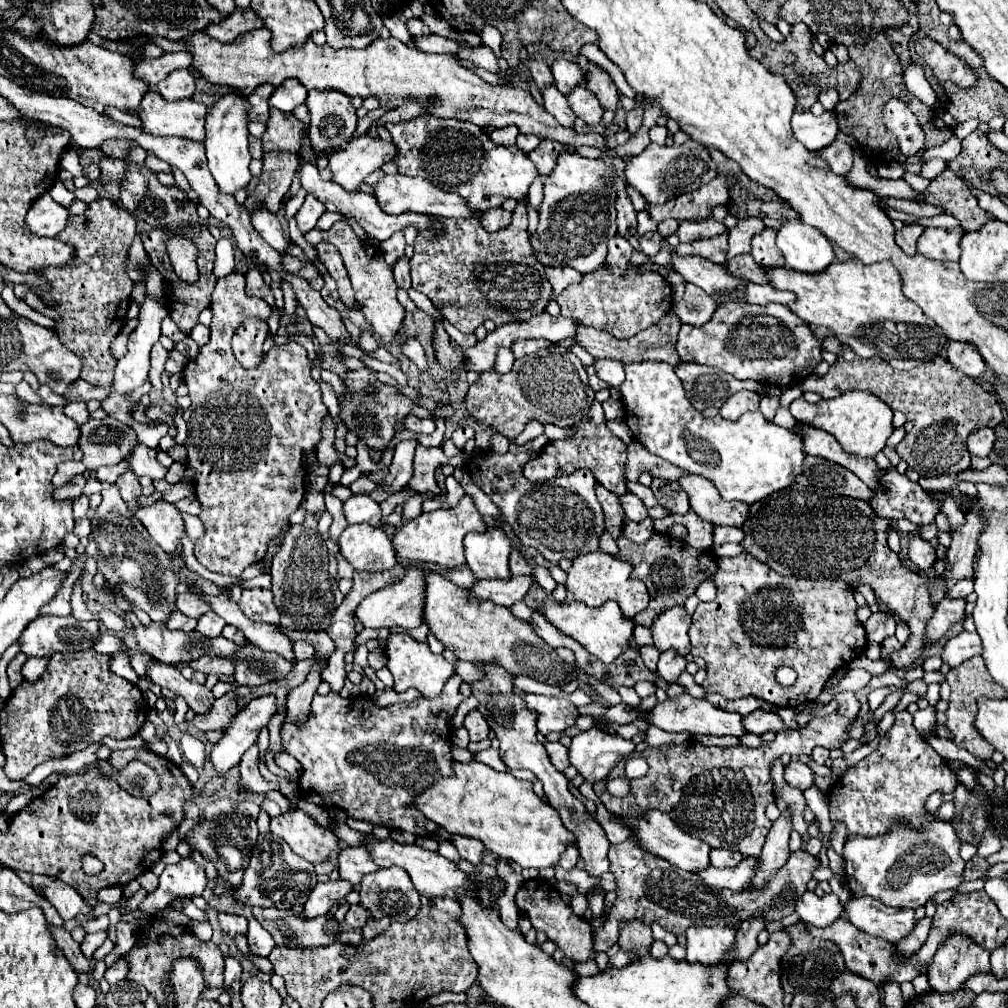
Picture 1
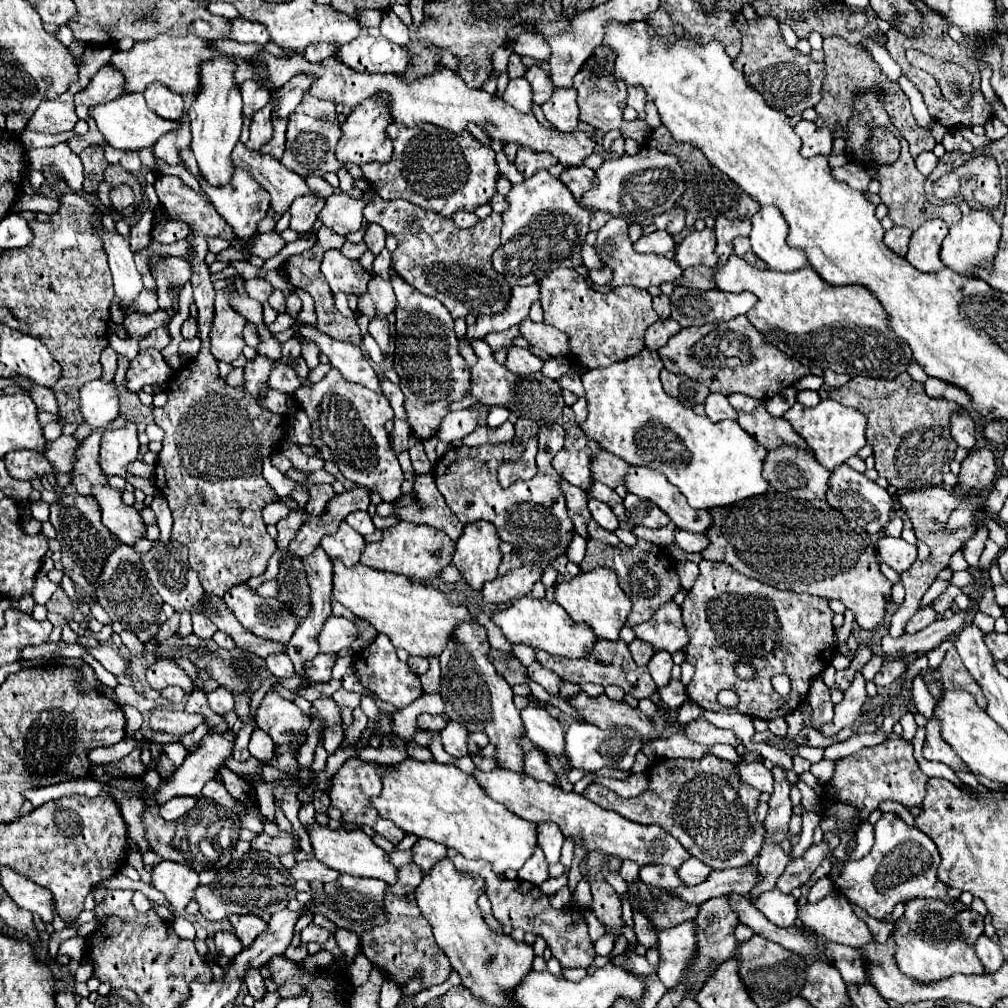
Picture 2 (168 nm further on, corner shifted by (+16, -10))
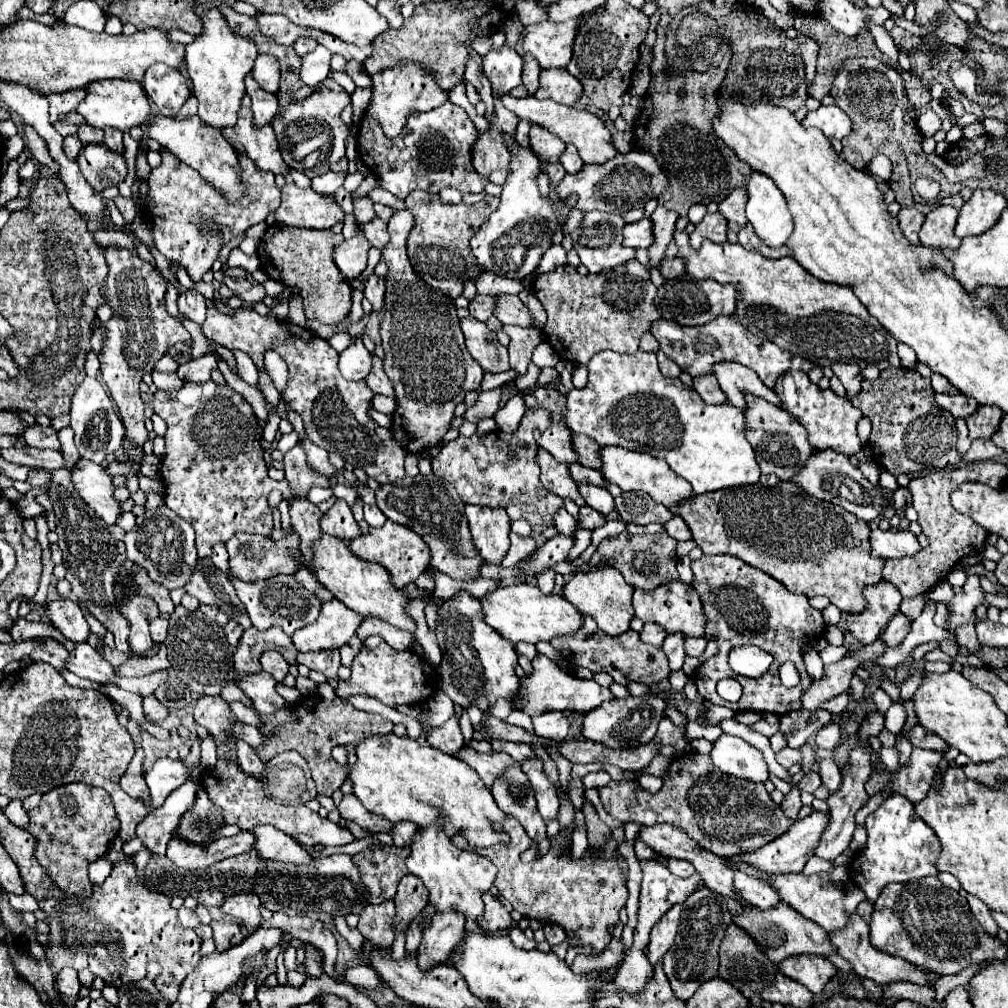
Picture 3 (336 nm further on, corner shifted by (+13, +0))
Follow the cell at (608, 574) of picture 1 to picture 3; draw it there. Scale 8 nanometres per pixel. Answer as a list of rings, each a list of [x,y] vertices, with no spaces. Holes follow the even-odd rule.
[[[605,567],[605,569],[591,569],[587,573],[575,573],[563,589],[563,595],[569,603],[573,603],[583,615],[589,615],[597,621],[597,625],[607,633],[607,635],[621,635],[623,631],[629,629],[631,619],[635,617],[633,605],[631,605],[631,595],[633,587],[623,579],[623,575],[615,567]]]

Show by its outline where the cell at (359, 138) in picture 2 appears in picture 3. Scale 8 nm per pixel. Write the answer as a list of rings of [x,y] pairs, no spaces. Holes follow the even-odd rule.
[[[405,63],[393,69],[385,69],[373,75],[373,97],[371,97],[371,105],[367,115],[377,119],[379,125],[383,127],[383,133],[391,139],[395,139],[401,129],[407,123],[407,117],[415,111],[431,111],[433,107],[443,105],[445,101],[449,101],[449,93],[439,89],[439,85],[435,83],[435,77],[431,77],[431,71],[427,71],[427,67],[423,67],[421,63]]]

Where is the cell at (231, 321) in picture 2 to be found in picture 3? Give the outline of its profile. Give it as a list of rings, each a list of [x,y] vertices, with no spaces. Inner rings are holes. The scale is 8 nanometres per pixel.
[[[213,301],[207,303],[207,319],[201,325],[203,333],[221,343],[223,347],[247,353],[257,369],[263,369],[263,355],[265,351],[277,351],[281,359],[289,367],[287,387],[281,399],[303,419],[307,437],[323,447],[325,451],[339,453],[349,465],[365,469],[365,473],[379,481],[381,485],[393,483],[405,477],[403,461],[407,451],[393,443],[393,435],[389,429],[379,427],[369,415],[367,409],[373,399],[373,391],[365,385],[365,381],[347,381],[337,369],[337,351],[321,337],[313,335],[311,331],[293,325],[291,321],[279,323],[273,315],[263,317],[251,307],[239,309],[235,315],[219,313]]]

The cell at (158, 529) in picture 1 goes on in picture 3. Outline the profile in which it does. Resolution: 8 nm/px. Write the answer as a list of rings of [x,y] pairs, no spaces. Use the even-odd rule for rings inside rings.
[[[79,459],[71,471],[71,481],[77,495],[91,507],[107,525],[115,525],[121,513],[121,503],[113,499],[113,477],[105,469],[87,459]]]

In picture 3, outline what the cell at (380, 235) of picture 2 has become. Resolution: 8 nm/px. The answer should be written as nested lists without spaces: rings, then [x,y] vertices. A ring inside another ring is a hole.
[[[367,195],[355,199],[355,201],[353,201],[353,207],[355,207],[353,213],[355,213],[355,219],[357,219],[359,225],[363,225],[363,223],[367,223],[367,221],[371,221],[371,219],[375,217],[373,203],[371,203],[371,199],[369,199]]]

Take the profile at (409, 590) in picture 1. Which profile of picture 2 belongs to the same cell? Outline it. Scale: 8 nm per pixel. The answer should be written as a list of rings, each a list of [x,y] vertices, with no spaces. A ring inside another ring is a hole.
[[[330,617],[318,635],[322,653],[338,653],[350,647],[352,641],[356,639],[358,639],[358,625],[346,617]]]

